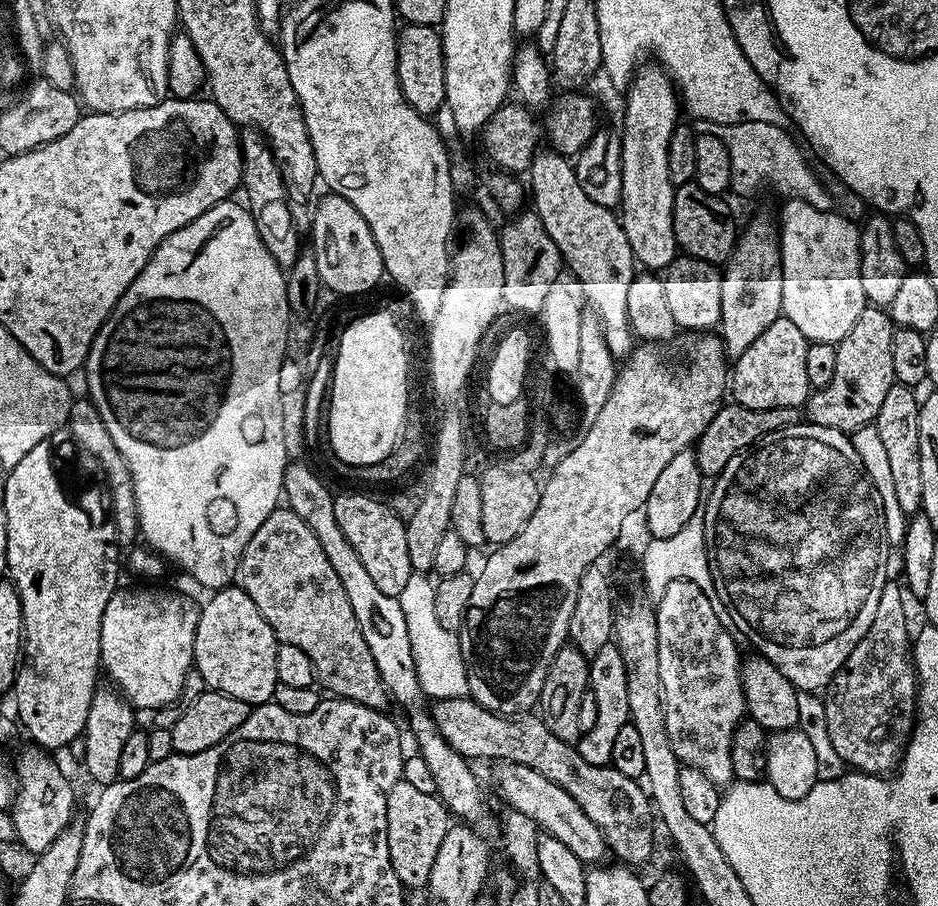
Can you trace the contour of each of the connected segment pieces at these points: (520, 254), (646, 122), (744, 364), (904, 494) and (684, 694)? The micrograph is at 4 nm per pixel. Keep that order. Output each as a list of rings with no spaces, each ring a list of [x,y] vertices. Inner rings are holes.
[[[535,210],[524,211],[517,211],[509,219],[513,220],[498,232],[504,271],[504,302],[516,312],[538,314],[542,302],[546,302],[550,290],[561,279],[562,261],[558,246],[554,246],[554,238],[550,238],[546,226],[542,226],[542,218],[538,218]]]
[[[655,67],[637,71],[626,89],[624,128],[620,132],[622,154],[622,194],[618,205],[620,225],[626,230],[635,263],[644,270],[667,270],[678,256],[674,234],[676,188],[670,182],[666,154],[670,134],[682,116],[678,89],[671,79]]]
[[[778,319],[770,322],[741,356],[735,357],[730,368],[730,396],[750,410],[800,408],[807,405],[810,395],[806,378],[806,350],[809,341],[794,322]]]
[[[892,384],[874,421],[890,462],[890,471],[894,477],[894,495],[898,498],[898,506],[902,506],[905,517],[908,518],[920,512],[922,502],[922,462],[918,462],[920,400],[916,395],[917,393],[905,384]]]
[[[670,582],[670,586],[666,586],[666,594],[662,594],[654,611],[658,630],[658,678],[662,706],[666,714],[666,734],[670,734],[670,746],[683,767],[702,770],[702,774],[706,774],[710,782],[717,786],[727,786],[734,780],[732,739],[737,724],[746,716],[744,687],[740,681],[742,655],[740,656],[739,650],[736,649],[737,637],[726,627],[714,601],[706,598],[706,594],[702,594],[702,590],[694,586],[694,582]]]

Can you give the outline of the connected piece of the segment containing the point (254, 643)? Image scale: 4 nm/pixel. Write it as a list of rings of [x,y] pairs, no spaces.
[[[238,586],[213,591],[199,609],[197,634],[194,638],[194,668],[202,674],[205,685],[213,692],[242,698],[253,706],[267,704],[273,699],[277,684],[274,658],[277,638],[274,630],[258,614],[258,606],[250,602]]]

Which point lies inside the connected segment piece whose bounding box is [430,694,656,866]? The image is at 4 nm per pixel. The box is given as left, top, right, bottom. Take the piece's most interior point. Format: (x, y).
(620, 807)

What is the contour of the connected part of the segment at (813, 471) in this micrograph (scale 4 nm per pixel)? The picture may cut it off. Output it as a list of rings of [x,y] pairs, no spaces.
[[[801,422],[799,424],[791,424],[785,428],[774,430],[770,434],[766,434],[762,439],[755,440],[746,450],[742,450],[738,454],[734,454],[734,458],[730,458],[730,462],[726,462],[726,466],[721,470],[720,475],[711,481],[712,493],[707,493],[706,503],[703,505],[702,511],[704,514],[704,545],[706,546],[706,554],[708,555],[708,565],[710,566],[710,578],[714,578],[714,590],[716,591],[716,600],[719,607],[726,613],[728,611],[727,619],[732,619],[731,627],[735,629],[741,637],[745,636],[750,643],[753,644],[755,651],[764,659],[770,661],[774,666],[778,666],[778,670],[782,670],[782,674],[786,674],[788,681],[796,687],[801,693],[812,692],[815,688],[820,690],[827,689],[828,685],[832,683],[834,674],[846,662],[846,658],[850,658],[850,650],[854,650],[854,646],[858,646],[858,642],[862,638],[862,634],[866,634],[866,630],[870,630],[870,622],[874,622],[874,614],[878,611],[878,598],[882,598],[882,586],[889,583],[890,576],[888,576],[888,556],[884,553],[886,549],[886,537],[884,535],[884,517],[880,507],[880,499],[876,497],[874,486],[870,482],[870,478],[864,473],[862,466],[862,458],[858,458],[858,454],[854,454],[854,446],[851,439],[845,433],[827,428],[826,426],[818,426],[817,424],[810,424]]]

